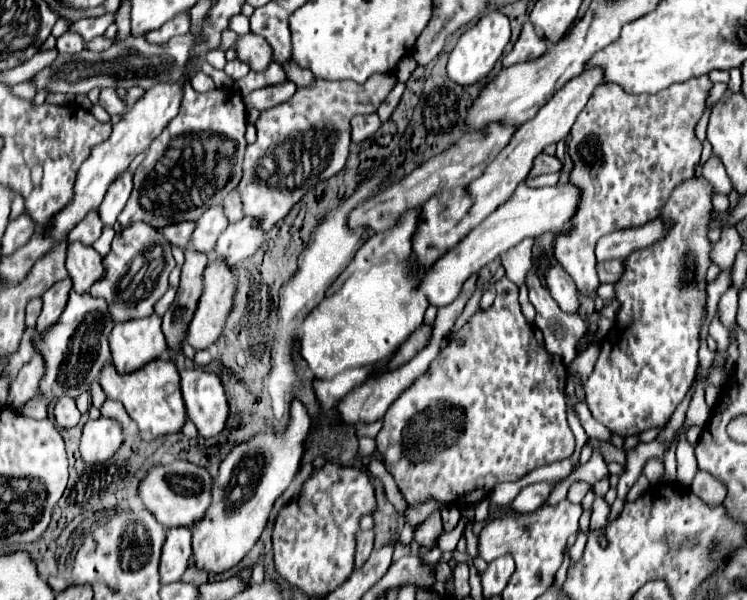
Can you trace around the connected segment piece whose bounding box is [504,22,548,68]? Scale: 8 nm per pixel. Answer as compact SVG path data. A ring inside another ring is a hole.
M526 22L518 42L514 44L514 50L508 56L504 56L504 68L510 66L510 64L520 64L520 62L526 62L526 60L534 60L542 52L546 52L546 48L548 48L546 38L536 32L532 22Z

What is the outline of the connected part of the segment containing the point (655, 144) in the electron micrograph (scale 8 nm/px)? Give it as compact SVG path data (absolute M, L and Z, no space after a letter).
M696 76L682 84L674 84L658 94L630 94L618 84L600 84L586 108L576 118L572 128L572 140L568 144L568 154L574 160L574 170L570 180L578 184L582 192L582 208L574 216L570 230L564 230L554 240L554 258L560 266L574 278L580 294L594 294L600 286L596 274L596 240L620 228L636 228L646 220L658 218L658 212L672 196L674 188L682 182L694 178L696 164L700 162L702 142L696 138L696 124L700 122L712 82L708 76Z

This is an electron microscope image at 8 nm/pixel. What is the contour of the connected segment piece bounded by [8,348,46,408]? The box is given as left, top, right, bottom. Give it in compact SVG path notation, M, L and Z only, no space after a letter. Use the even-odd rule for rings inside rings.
M36 348L34 356L30 358L30 362L20 368L16 380L14 380L12 386L10 386L8 406L18 408L18 406L24 404L26 400L40 398L40 396L42 396L42 392L40 392L40 380L44 378L44 372L46 372L46 364L44 364L42 354L40 354L38 348Z

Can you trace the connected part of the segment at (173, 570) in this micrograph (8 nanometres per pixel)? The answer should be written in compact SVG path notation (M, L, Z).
M186 526L170 528L166 532L166 540L160 556L160 580L162 584L178 582L184 570L190 564L192 548L190 548L190 530Z

